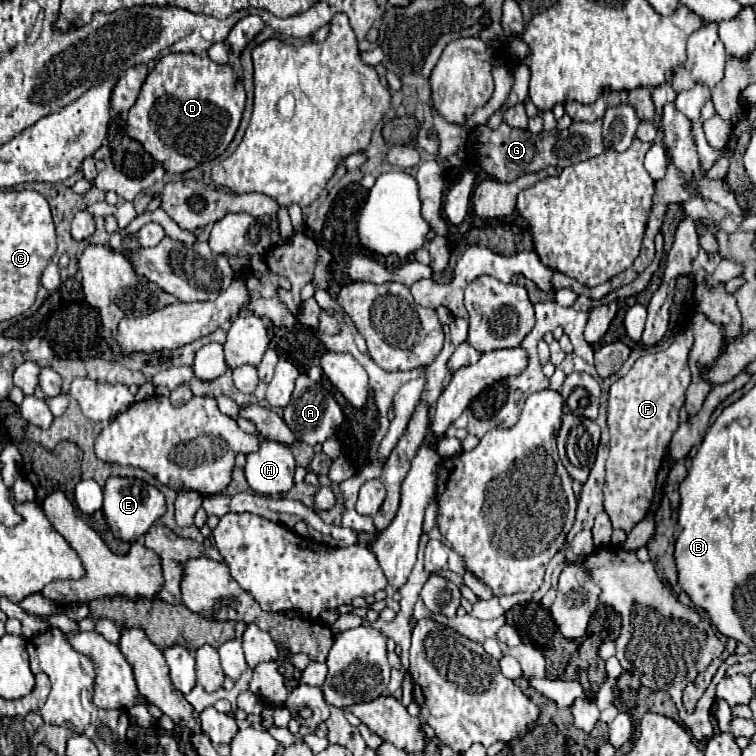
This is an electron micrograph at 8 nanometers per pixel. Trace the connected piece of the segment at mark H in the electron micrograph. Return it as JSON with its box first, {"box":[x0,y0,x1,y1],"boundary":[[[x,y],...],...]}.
{"box":[245,441,295,495],"boundary":[[[265,441],[257,453],[247,455],[245,477],[259,495],[285,495],[293,487],[293,473],[295,457],[283,443]]]}

